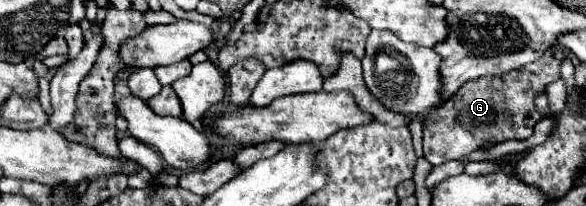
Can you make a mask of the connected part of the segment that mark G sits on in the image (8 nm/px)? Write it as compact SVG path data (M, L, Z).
M559 46L549 48L537 62L511 70L501 76L485 76L463 84L437 112L423 120L423 154L431 164L443 164L447 160L461 160L467 154L483 148L485 142L527 140L533 134L535 124L543 118L535 108L537 92L559 80L559 66L567 58L567 52Z

